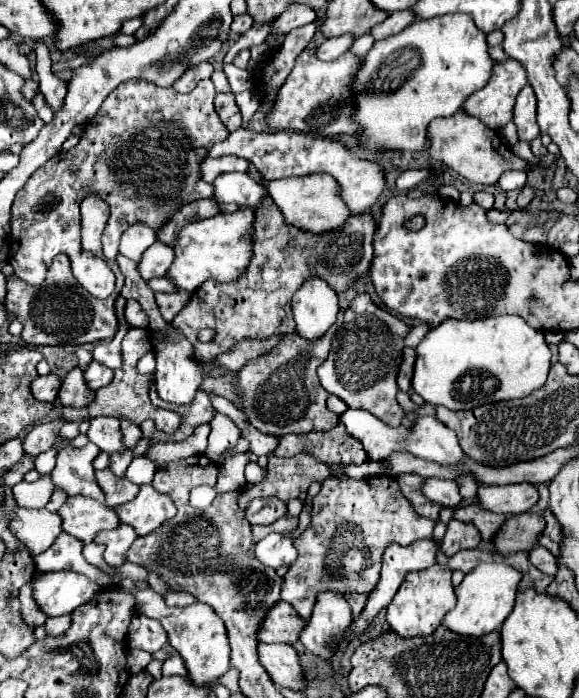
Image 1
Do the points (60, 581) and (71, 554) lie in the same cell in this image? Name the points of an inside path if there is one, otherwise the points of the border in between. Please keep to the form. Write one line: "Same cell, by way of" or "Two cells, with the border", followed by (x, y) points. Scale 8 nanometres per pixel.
Two cells, with the border (42, 573), (67, 570), (71, 572), (81, 573), (83, 576), (86, 576), (88, 577), (88, 579), (94, 581), (94, 583), (97, 583), (102, 589)

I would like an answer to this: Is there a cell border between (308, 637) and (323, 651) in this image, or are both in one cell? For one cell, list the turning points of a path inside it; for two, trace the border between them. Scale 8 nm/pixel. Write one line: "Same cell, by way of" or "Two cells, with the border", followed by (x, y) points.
Same cell, by way of (314, 646)

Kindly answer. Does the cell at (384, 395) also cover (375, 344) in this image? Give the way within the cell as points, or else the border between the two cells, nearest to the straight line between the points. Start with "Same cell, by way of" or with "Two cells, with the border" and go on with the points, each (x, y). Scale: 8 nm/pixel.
Same cell, by way of (391, 370)

